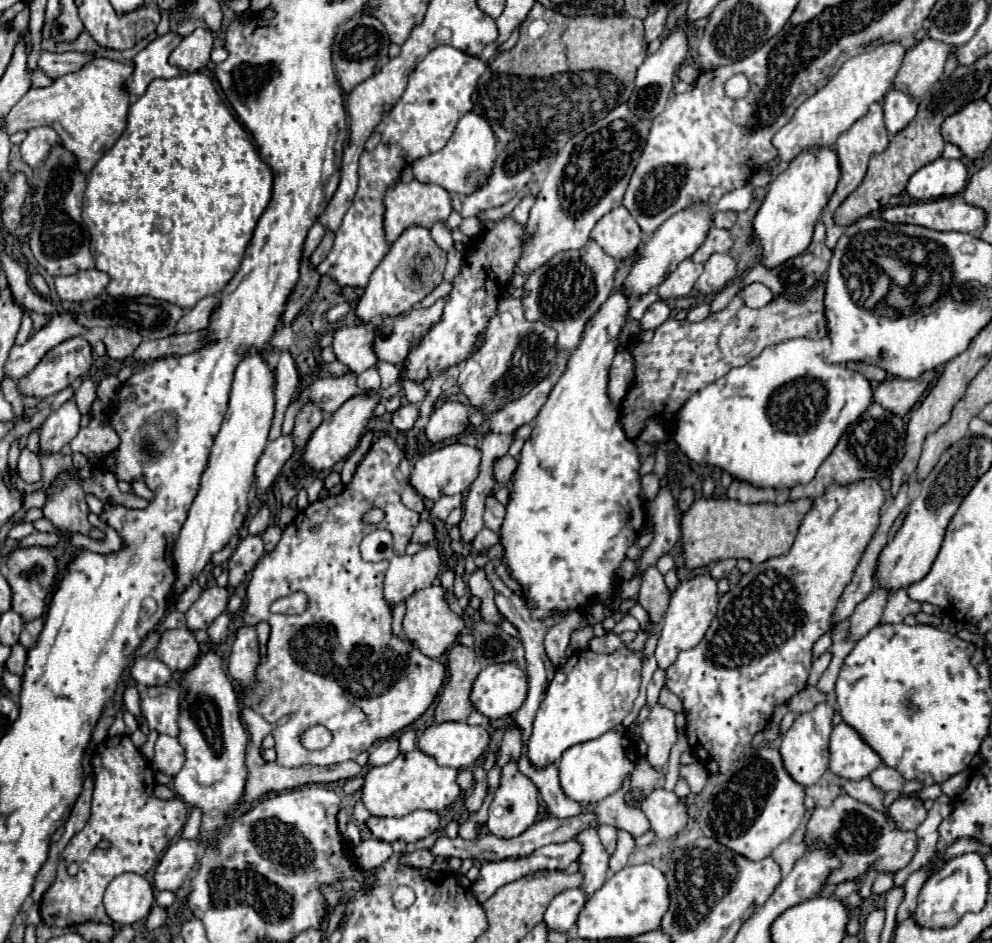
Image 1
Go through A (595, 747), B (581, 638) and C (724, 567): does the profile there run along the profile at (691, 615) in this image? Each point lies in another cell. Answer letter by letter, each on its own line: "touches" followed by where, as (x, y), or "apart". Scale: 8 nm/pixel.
A: apart
B: apart
C: touches (712, 576)

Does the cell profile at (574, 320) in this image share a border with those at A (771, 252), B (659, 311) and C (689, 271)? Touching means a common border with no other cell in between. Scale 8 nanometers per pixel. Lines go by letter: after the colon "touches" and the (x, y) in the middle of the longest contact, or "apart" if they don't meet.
A: apart
B: apart
C: apart

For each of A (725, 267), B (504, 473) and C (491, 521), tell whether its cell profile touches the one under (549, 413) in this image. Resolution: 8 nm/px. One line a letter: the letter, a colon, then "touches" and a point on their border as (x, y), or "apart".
A: apart
B: touches (514, 472)
C: touches (503, 519)

